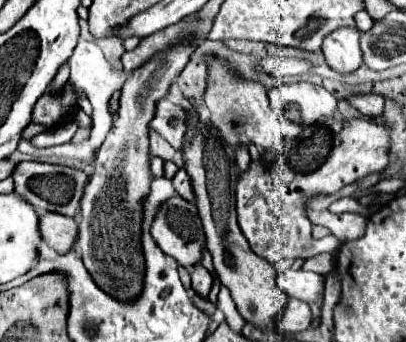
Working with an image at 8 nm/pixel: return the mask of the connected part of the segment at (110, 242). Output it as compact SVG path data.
M176 45L174 49L164 49L160 51L154 59L150 59L146 65L136 69L128 81L122 87L122 99L120 99L120 109L118 109L118 119L108 133L104 145L98 151L94 173L86 185L84 197L80 201L82 205L82 221L78 227L78 251L82 255L82 261L94 281L108 291L110 295L118 299L132 299L142 291L142 279L144 279L144 257L140 249L140 225L142 225L142 207L140 201L146 197L148 187L150 187L150 149L148 149L148 123L154 115L156 101L168 93L168 87L172 79L186 67L190 53L194 51L196 45Z

